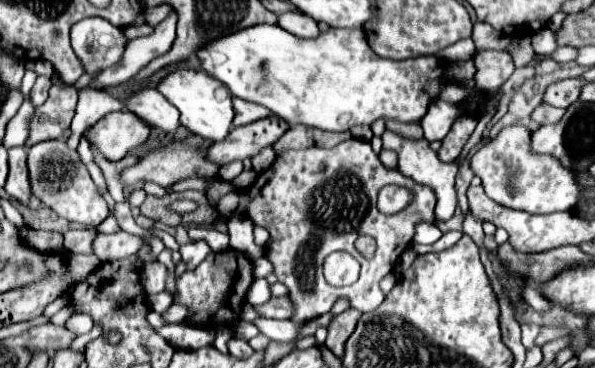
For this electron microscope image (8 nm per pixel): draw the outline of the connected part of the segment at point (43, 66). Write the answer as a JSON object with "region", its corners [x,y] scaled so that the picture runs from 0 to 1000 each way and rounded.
{"region":[[[45,166],[42,171],[42,188],[52,188],[52,193],[59,193],[62,204],[76,204],[76,209],[82,209],[86,215],[86,204],[89,204],[89,182],[79,171],[79,166]]]}

